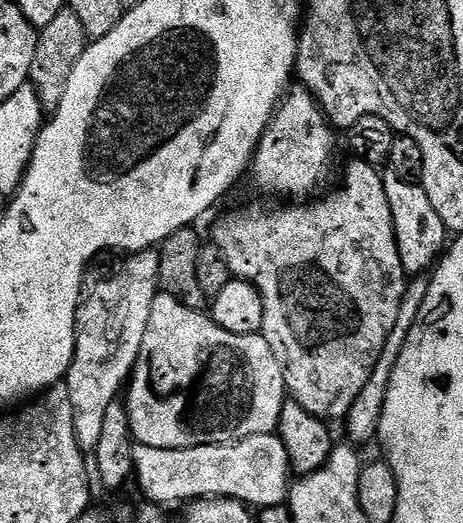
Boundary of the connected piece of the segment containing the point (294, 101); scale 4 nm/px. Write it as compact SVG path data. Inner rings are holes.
M293 86L281 99L256 146L250 168L253 185L268 195L289 195L292 201L315 196L315 191L327 181L332 171L332 158L336 155L335 134L337 132L307 87Z

